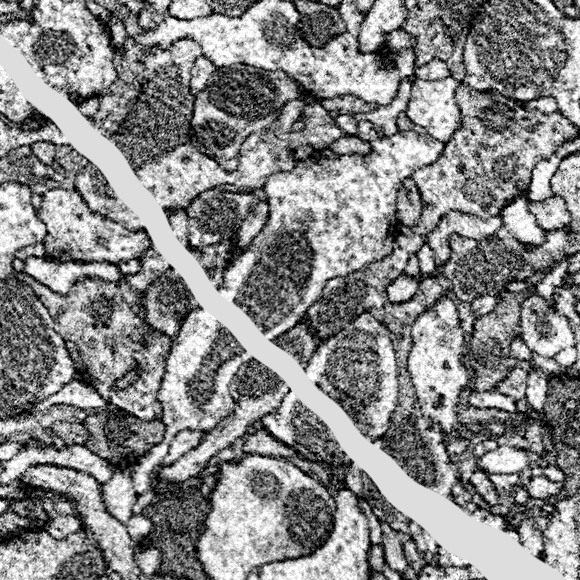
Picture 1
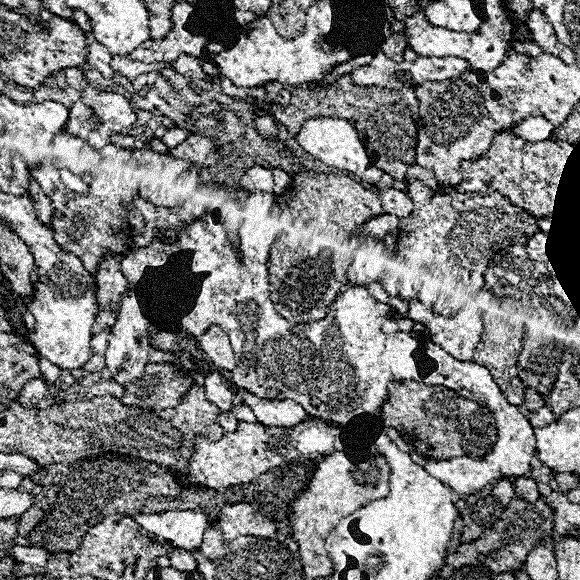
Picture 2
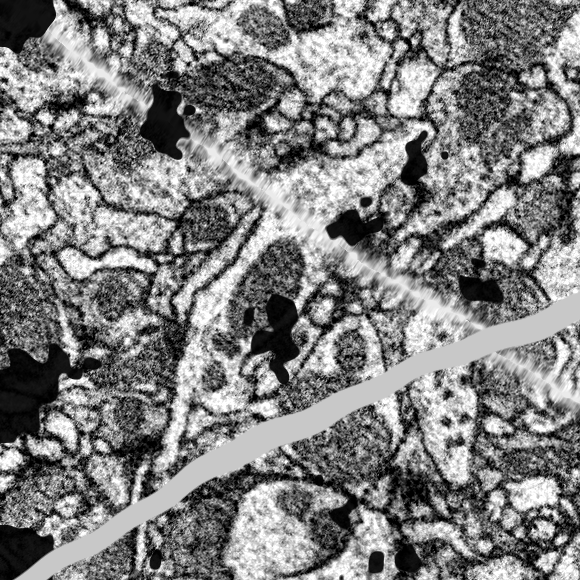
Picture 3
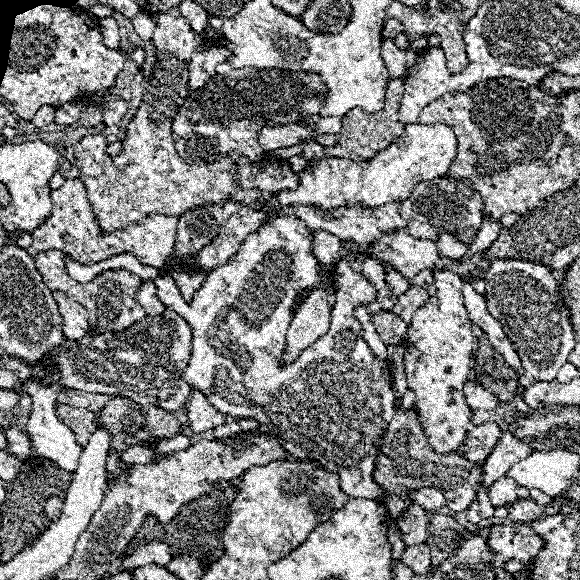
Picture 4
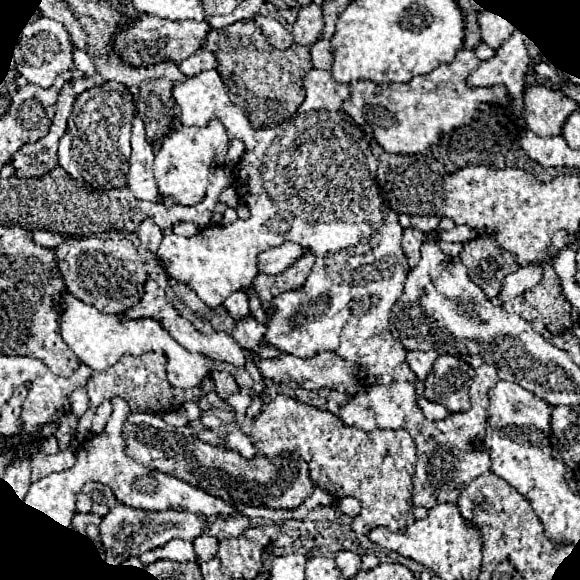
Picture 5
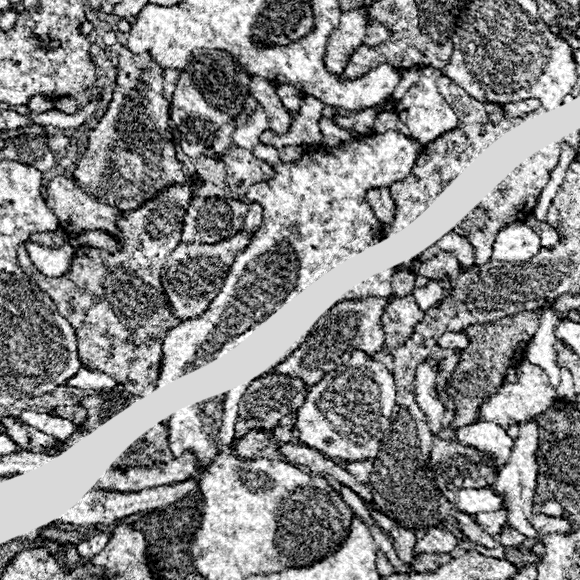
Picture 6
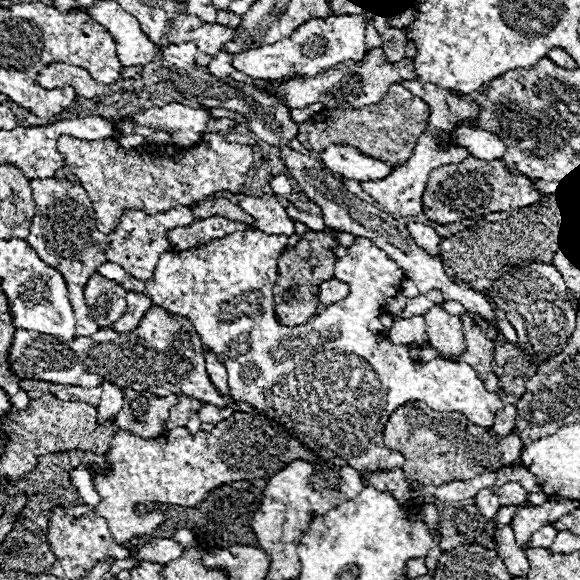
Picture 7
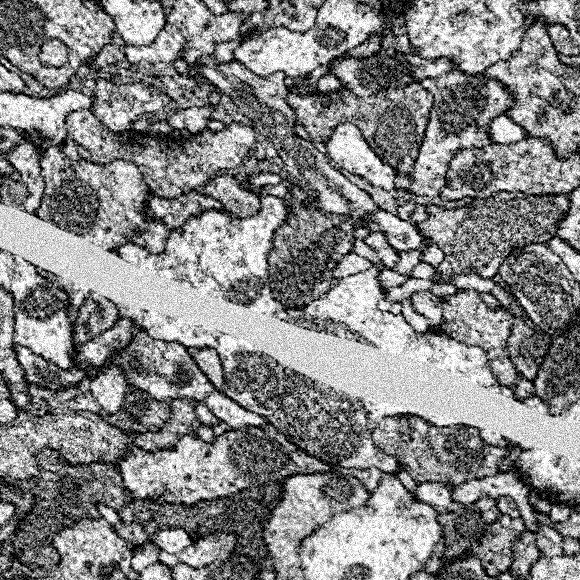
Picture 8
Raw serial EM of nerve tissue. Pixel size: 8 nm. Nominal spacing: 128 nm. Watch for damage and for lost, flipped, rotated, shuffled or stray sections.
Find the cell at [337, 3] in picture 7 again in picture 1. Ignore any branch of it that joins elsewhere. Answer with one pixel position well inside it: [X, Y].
[318, 25]

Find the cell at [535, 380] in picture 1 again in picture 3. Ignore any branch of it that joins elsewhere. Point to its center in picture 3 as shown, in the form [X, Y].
[538, 401]

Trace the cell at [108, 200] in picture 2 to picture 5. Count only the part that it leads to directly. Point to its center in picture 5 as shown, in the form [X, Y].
[445, 463]

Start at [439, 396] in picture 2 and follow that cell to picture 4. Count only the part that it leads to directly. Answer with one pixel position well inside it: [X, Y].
[406, 462]

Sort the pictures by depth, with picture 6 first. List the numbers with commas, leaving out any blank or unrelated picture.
6, 1, 3, 4, 5, 7, 8, 2

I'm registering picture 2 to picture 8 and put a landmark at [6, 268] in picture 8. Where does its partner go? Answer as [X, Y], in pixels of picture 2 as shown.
[21, 252]

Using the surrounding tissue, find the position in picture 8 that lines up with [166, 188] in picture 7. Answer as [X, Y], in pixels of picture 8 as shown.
[172, 173]

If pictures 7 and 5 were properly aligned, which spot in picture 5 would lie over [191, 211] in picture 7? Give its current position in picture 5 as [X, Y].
[329, 410]

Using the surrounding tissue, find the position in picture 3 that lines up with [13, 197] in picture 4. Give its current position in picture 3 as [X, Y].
[16, 194]

